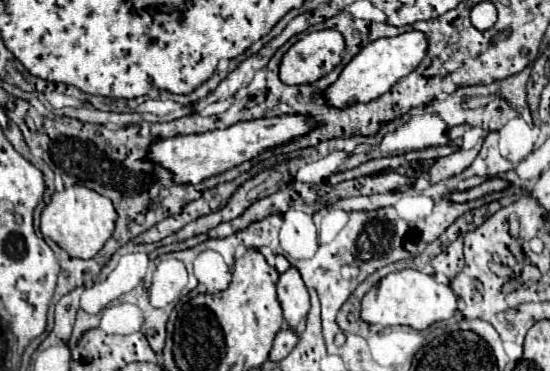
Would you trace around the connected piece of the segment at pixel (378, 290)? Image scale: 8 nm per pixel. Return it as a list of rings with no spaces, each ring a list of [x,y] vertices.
[[[403,269],[389,273],[377,285],[373,285],[361,299],[361,319],[369,325],[407,325],[411,329],[427,329],[431,323],[445,321],[457,311],[457,295],[449,285],[437,283],[431,275],[415,269]]]

